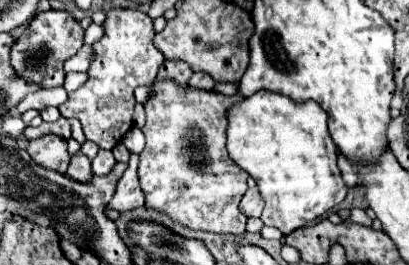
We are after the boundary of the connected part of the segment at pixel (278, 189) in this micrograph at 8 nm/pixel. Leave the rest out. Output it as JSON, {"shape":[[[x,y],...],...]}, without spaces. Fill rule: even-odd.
{"shape":[[[260,91],[258,95],[254,93],[254,97],[242,99],[228,113],[228,155],[256,181],[266,201],[266,207],[260,217],[264,225],[280,229],[282,235],[306,227],[308,223],[314,223],[318,217],[328,213],[340,201],[344,201],[348,193],[348,185],[344,183],[336,165],[338,149],[328,133],[328,115],[314,101],[294,103],[290,101],[290,97],[282,97],[268,91]]]}

